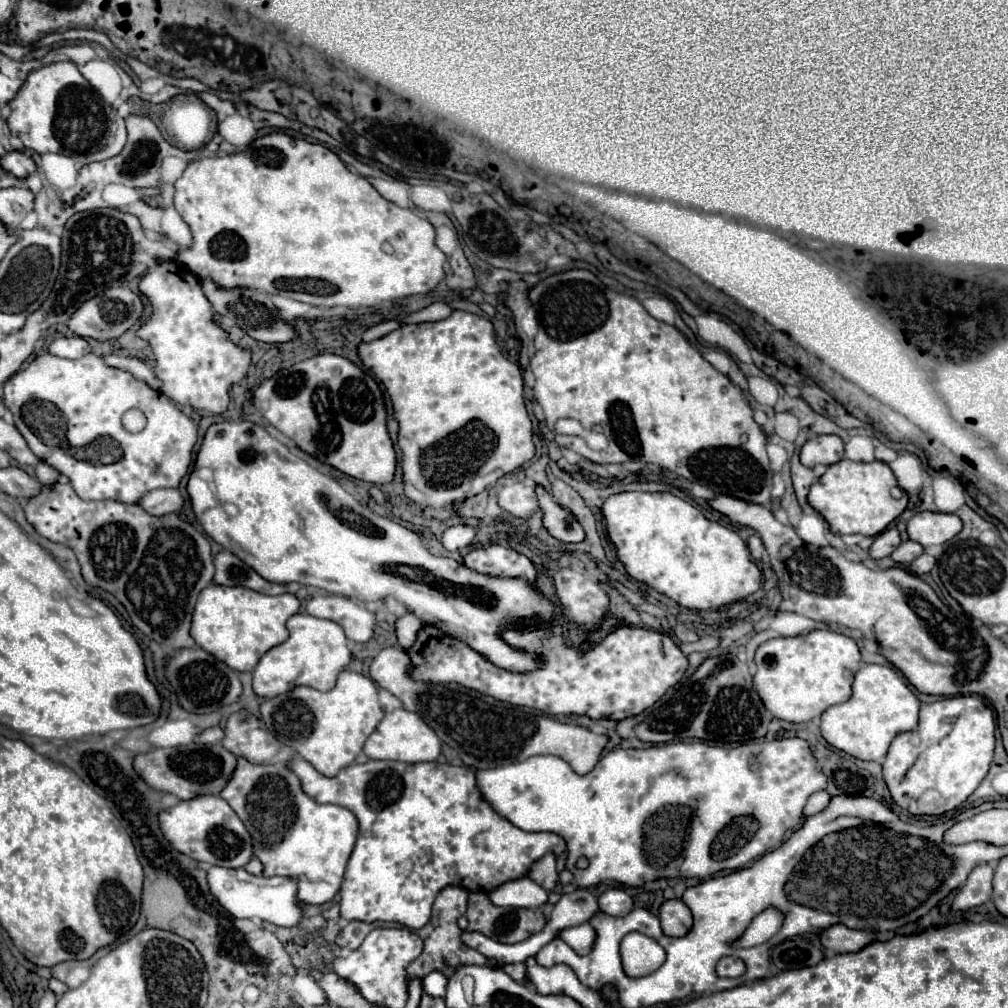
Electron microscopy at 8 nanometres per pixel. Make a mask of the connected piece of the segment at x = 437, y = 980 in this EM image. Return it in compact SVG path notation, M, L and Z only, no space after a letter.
M432 971L422 979L422 987L428 995L436 995L436 997L444 997L442 991L442 973L440 971Z

